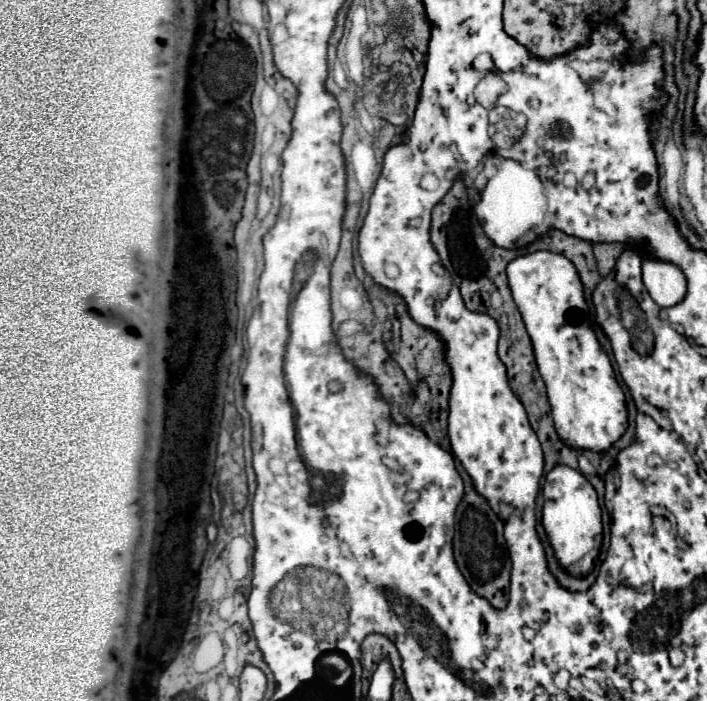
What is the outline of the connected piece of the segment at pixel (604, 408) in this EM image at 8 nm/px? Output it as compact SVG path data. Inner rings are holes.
M533 252L509 262L507 278L533 342L535 362L547 386L559 438L573 448L607 450L627 428L625 394L615 380L609 356L591 328L589 306L575 266L565 256Z

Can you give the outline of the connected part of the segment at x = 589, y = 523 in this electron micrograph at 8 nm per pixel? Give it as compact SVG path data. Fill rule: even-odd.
M555 466L545 476L543 486L543 526L551 540L557 560L567 568L579 558L583 558L591 548L597 534L601 534L601 508L597 502L597 492L593 486L583 478L579 470L569 466Z

